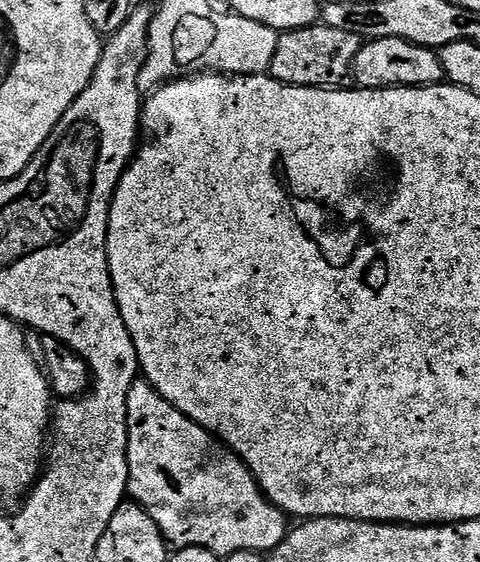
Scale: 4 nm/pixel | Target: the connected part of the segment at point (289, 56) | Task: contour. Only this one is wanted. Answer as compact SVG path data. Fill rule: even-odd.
M323 24L285 30L274 48L271 77L287 86L306 88L340 88L352 78L352 65L358 56L362 40L350 32L338 32Z

